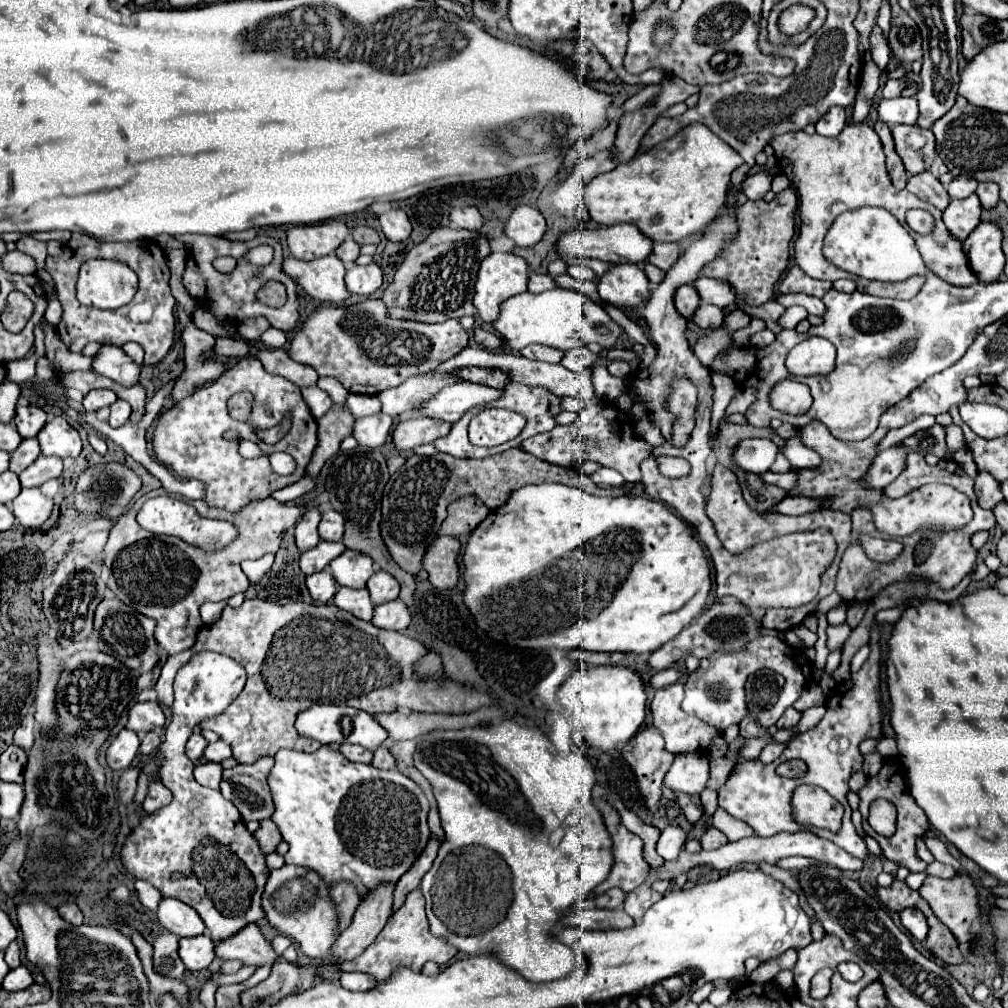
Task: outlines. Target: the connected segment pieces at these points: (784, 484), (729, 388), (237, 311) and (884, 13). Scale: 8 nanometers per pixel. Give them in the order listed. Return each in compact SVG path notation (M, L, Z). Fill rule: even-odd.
M768 471L768 473L762 475L762 479L768 481L768 483L772 483L772 485L782 487L784 491L790 491L796 485L798 473L796 471L788 471L788 473L772 473L772 471Z
M716 371L712 373L712 385L714 385L714 405L712 405L712 433L710 433L710 445L712 445L712 435L716 435L716 431L720 429L720 421L726 413L726 407L732 399L732 395L736 395L736 391L740 389L738 383L730 377L730 375L720 375Z
M182 235L180 241L184 241L188 245L188 263L186 263L186 271L184 271L184 285L186 285L186 289L190 291L192 297L196 297L202 303L208 301L208 307L216 313L216 317L232 321L232 323L242 323L248 317L264 315L270 321L272 327L282 329L282 331L290 331L296 325L296 321L298 321L296 283L282 271L282 261L284 261L283 249L278 241L274 241L272 237L266 235L258 235L256 239L244 241L244 243L228 241L224 237L208 237L208 235ZM256 245L270 245L274 249L274 259L272 259L270 265L256 267L256 265L250 265L248 261L242 259L242 255L248 249L256 247ZM222 255L232 255L238 261L238 265L236 265L236 269L232 273L220 273L220 271L216 271L212 267L212 261L216 257L222 257ZM268 279L276 279L276 281L282 281L286 285L288 299L286 299L286 305L282 305L280 309L268 307L268 305L264 305L264 303L260 303L256 299L256 291Z
M886 2L886 5L881 6L879 10L877 24L883 30L884 36L889 45L888 37L889 37L890 29L891 29L891 7L888 2Z

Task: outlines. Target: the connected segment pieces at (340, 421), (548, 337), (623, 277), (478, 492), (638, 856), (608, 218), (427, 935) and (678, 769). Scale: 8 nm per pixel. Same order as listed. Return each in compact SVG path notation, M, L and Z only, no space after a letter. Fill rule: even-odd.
M332 405L324 417L318 419L318 445L314 449L312 461L306 469L306 475L316 475L324 461L332 455L338 453L340 449L340 441L348 435L352 435L352 423L354 423L354 415L350 415L348 407L344 405ZM318 457L322 461L318 461Z
M556 287L538 295L526 291L504 301L500 307L498 319L492 321L492 327L504 337L506 345L514 351L520 351L532 343L556 347L562 351L588 345L588 343L598 343L602 349L612 349L618 337L624 333L624 329L616 321L612 321L612 317L606 321L598 321L600 319L598 315L608 315L608 313L598 303L590 301L586 295ZM600 327L608 327L610 335L602 335L598 331Z
M632 263L610 265L610 269L600 277L598 293L604 301L622 309L634 309L650 295L644 271Z
M510 449L504 455L494 455L486 459L454 459L446 453L436 453L432 457L412 455L406 463L390 475L382 497L382 539L396 563L416 575L422 571L422 557L428 545L436 539L436 531L446 519L446 507L464 495L476 495L482 503L504 505L508 497L524 485L538 483L562 483L580 487L588 493L596 491L592 479L574 467L558 467L528 455L522 449Z
M606 799L594 801L594 805L600 807L600 811L604 815L604 823L614 841L614 857L616 857L616 863L614 863L608 879L594 889L594 895L600 895L612 887L620 887L624 893L630 893L648 879L648 875L644 875L644 871L648 871L648 863L642 857L644 843L640 837L630 833L620 823L618 811Z
M694 123L690 127L684 127L684 131L678 131L672 139L668 139L668 143L632 157L630 161L618 165L614 171L594 177L586 185L584 203L590 211L590 217L598 225L610 227L616 223L632 223L654 241L682 241L684 237L702 231L718 215L718 209L726 201L730 175L742 163L744 159L728 143L724 143L702 123Z
M416 889L408 895L406 903L388 919L388 925L380 931L380 935L376 937L376 943L372 943L354 961L340 963L340 969L342 971L362 971L362 973L372 975L378 983L382 983L382 981L388 981L392 977L392 973L400 967L408 967L408 969L420 973L426 961L446 965L456 953L458 951L455 947L430 933L430 925L428 925L426 913L424 913L424 897L422 897L422 891Z
M676 755L672 767L666 773L664 785L674 793L696 795L706 787L708 759L704 755Z

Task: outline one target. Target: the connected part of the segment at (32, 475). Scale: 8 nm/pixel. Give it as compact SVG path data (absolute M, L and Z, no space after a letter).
M40 455L28 469L24 469L18 477L22 487L40 487L48 479L56 479L62 473L62 459Z

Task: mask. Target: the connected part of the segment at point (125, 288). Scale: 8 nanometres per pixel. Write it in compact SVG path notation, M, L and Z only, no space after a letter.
M88 259L80 269L78 301L98 309L126 305L138 289L138 277L126 263L112 259Z

